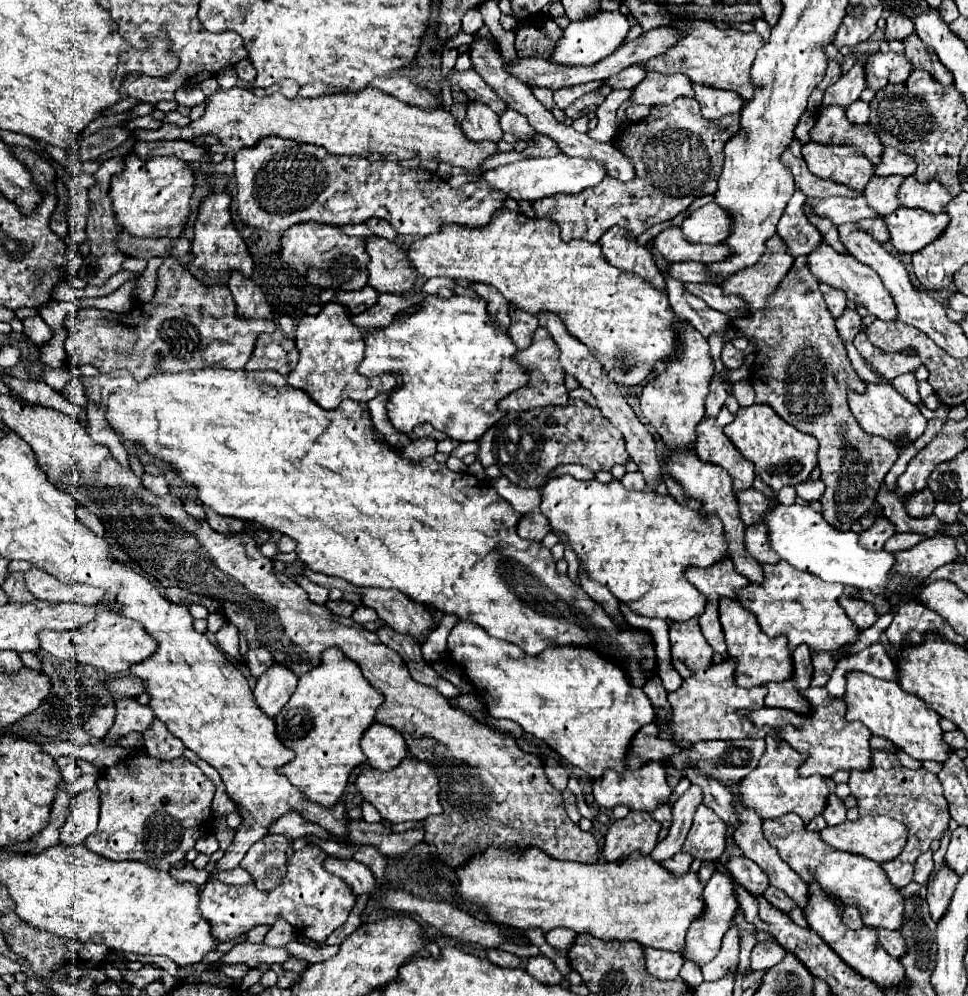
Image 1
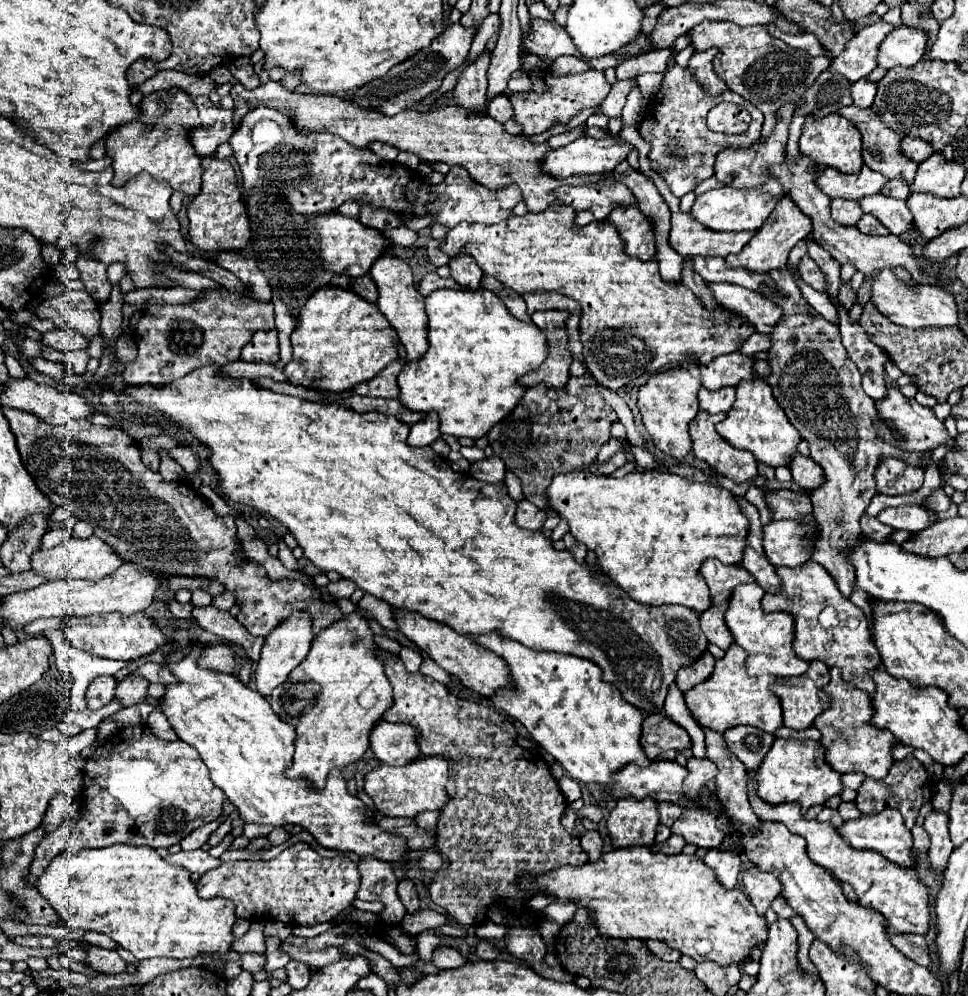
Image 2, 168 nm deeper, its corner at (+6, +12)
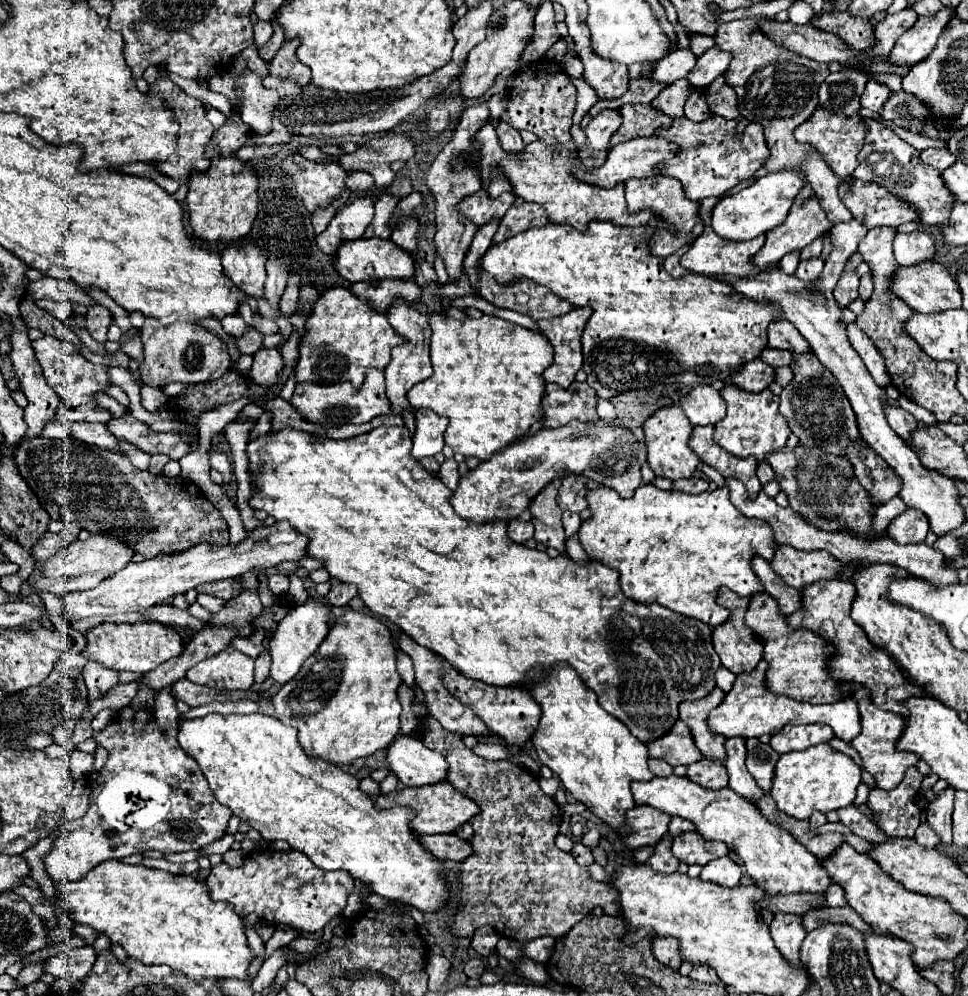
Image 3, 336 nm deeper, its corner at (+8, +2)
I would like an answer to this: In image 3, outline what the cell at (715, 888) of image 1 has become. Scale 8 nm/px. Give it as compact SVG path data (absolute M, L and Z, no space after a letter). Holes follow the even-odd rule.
M721 856L703 866L701 878L707 882L715 882L719 886L735 888L741 880L741 868L729 856Z

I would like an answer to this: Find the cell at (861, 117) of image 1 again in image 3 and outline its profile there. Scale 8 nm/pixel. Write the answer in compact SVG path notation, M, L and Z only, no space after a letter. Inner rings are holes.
M871 78L861 94L861 108L867 108L871 112L879 112L881 106L885 104L885 100L889 98L889 94L891 94L891 90L887 86L883 86Z

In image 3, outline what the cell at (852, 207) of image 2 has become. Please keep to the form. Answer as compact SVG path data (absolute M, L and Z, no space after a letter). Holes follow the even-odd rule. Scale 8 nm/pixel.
M813 152L805 160L805 176L809 186L815 190L821 202L821 208L827 212L827 218L833 224L853 220L853 214L849 212L849 208L837 196L837 186L841 180L829 170L829 166L825 166L825 162L817 152Z

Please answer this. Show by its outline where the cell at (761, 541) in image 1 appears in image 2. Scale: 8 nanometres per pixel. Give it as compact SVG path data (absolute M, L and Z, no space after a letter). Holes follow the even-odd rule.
M773 520L765 526L763 548L769 562L775 566L801 566L813 556L803 548L803 540L799 540L799 522L795 520Z

